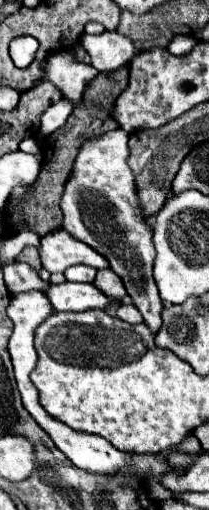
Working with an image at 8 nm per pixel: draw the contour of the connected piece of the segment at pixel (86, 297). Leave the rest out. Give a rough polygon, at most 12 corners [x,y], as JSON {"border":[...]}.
{"border":[[93,283],[49,285],[53,311],[107,309]]}

